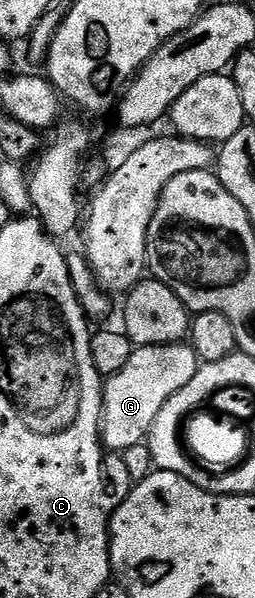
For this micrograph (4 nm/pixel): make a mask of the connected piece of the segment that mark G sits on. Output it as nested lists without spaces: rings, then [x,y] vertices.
[[[188,343],[141,345],[133,348],[126,367],[122,367],[118,375],[104,381],[104,410],[100,416],[100,440],[105,450],[116,455],[124,455],[127,454],[127,449],[132,449],[135,445],[143,446],[148,440],[149,431],[154,427],[154,419],[158,419],[158,411],[162,411],[162,407],[166,407],[168,400],[178,395],[178,391],[182,391],[182,387],[186,387],[190,379],[194,379],[201,364],[191,344]]]

